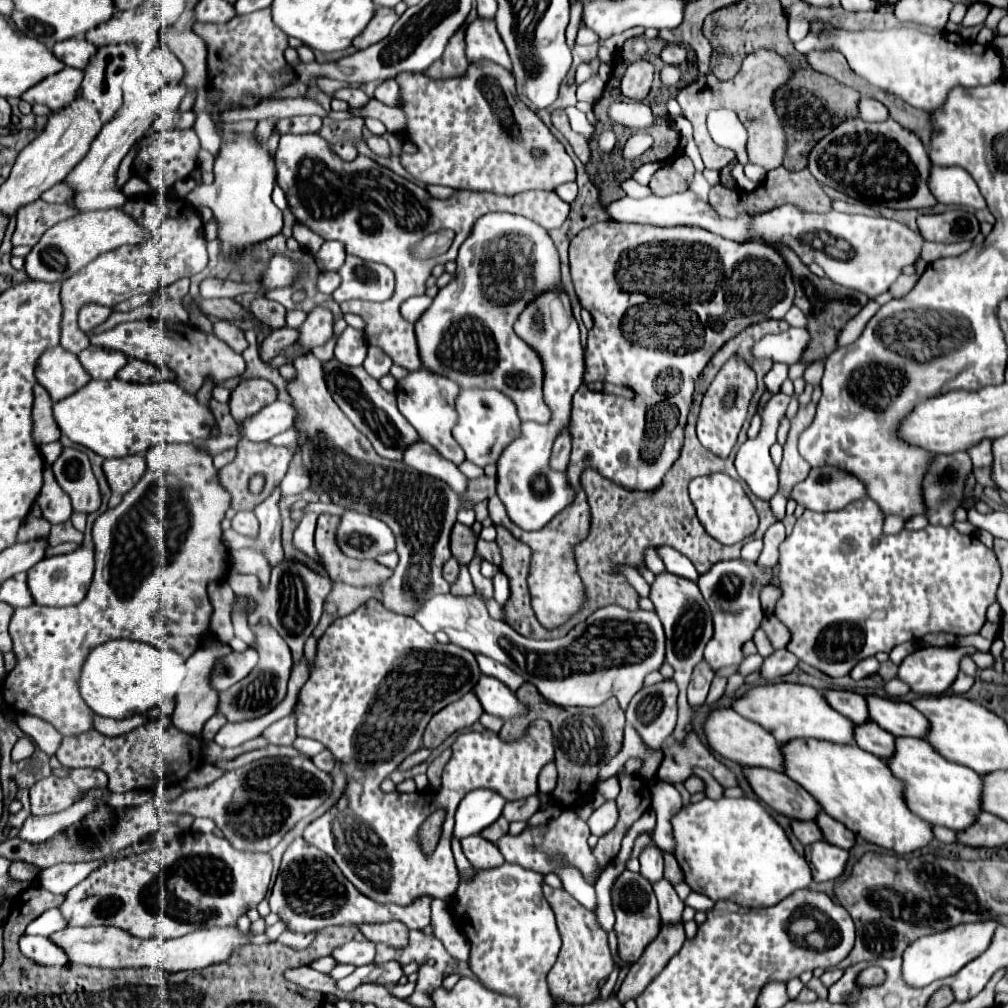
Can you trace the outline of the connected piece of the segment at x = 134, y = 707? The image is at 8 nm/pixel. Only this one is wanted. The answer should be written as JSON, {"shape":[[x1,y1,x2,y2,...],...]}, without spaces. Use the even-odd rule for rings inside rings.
{"shape":[[133,640,105,642,87,656,79,690,89,708,99,716,115,720,139,716,165,700,175,700,177,690,181,690,189,674,186,660,189,660,187,654,183,658,177,648,153,648,145,642]]}

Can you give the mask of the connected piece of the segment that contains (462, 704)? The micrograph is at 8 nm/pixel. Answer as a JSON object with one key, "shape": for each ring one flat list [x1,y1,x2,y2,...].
{"shape":[[475,692,465,694,461,700,449,704,441,712,437,712,425,728,423,744,425,748,437,748,445,738,449,738,457,730,465,730,473,726,483,714,483,706]]}

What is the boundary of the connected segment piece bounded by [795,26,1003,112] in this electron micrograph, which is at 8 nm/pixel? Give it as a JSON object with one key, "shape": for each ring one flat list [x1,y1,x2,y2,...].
{"shape":[[899,26,889,30,859,30,849,32,837,28,835,32,825,32,823,36,807,36,797,42,795,48,803,52,815,48,839,48,847,58,851,69,863,80,875,85,889,94,899,96,913,108,933,112,941,108,947,100,951,88,975,88,987,86,1003,76,1003,60,999,52,987,44,979,46,977,42,963,40,959,34,951,32,923,32,915,26]]}

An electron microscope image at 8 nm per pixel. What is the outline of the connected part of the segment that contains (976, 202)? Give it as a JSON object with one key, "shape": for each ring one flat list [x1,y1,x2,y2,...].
{"shape":[[933,166,931,170,931,192,941,204,969,206,975,210,987,208,985,198,981,196,971,174,959,166,943,168]]}

